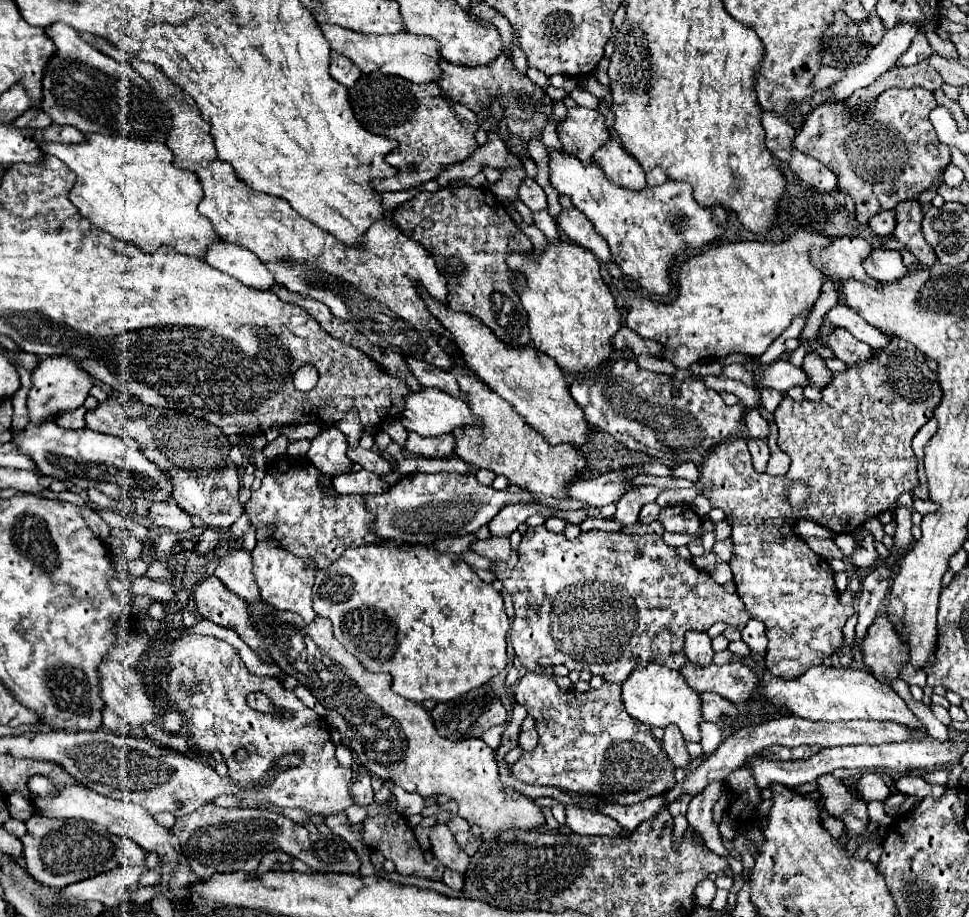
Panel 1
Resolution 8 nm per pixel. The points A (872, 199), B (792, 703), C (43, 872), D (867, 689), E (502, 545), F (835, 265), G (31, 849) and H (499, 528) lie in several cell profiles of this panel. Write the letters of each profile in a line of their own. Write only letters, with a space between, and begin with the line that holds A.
A
B D
C G
E
F
H

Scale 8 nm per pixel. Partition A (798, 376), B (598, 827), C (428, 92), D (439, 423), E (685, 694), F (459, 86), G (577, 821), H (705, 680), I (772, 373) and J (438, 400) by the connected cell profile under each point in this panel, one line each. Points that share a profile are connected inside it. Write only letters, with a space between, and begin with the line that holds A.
A I
B G
C
D J
E
F
H

